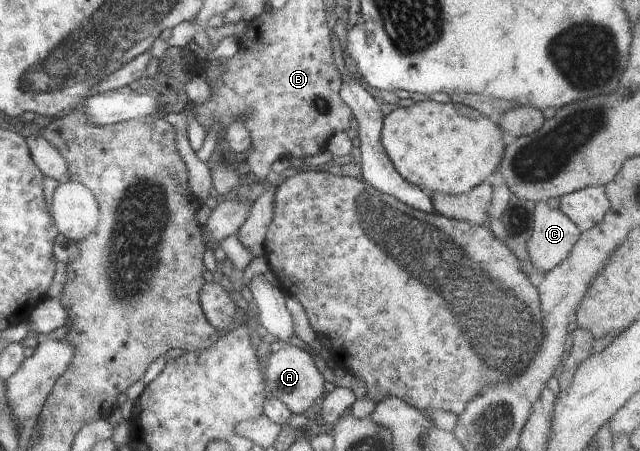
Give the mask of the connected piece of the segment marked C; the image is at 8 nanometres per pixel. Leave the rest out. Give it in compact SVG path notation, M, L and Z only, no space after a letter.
M539 202L534 209L534 227L526 250L532 267L550 272L563 263L580 236L580 229L559 208Z

